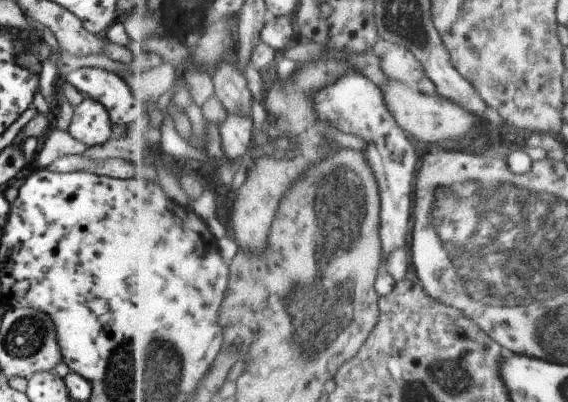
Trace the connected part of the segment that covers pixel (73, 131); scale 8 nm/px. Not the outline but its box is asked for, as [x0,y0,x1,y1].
[66,98,111,148]

